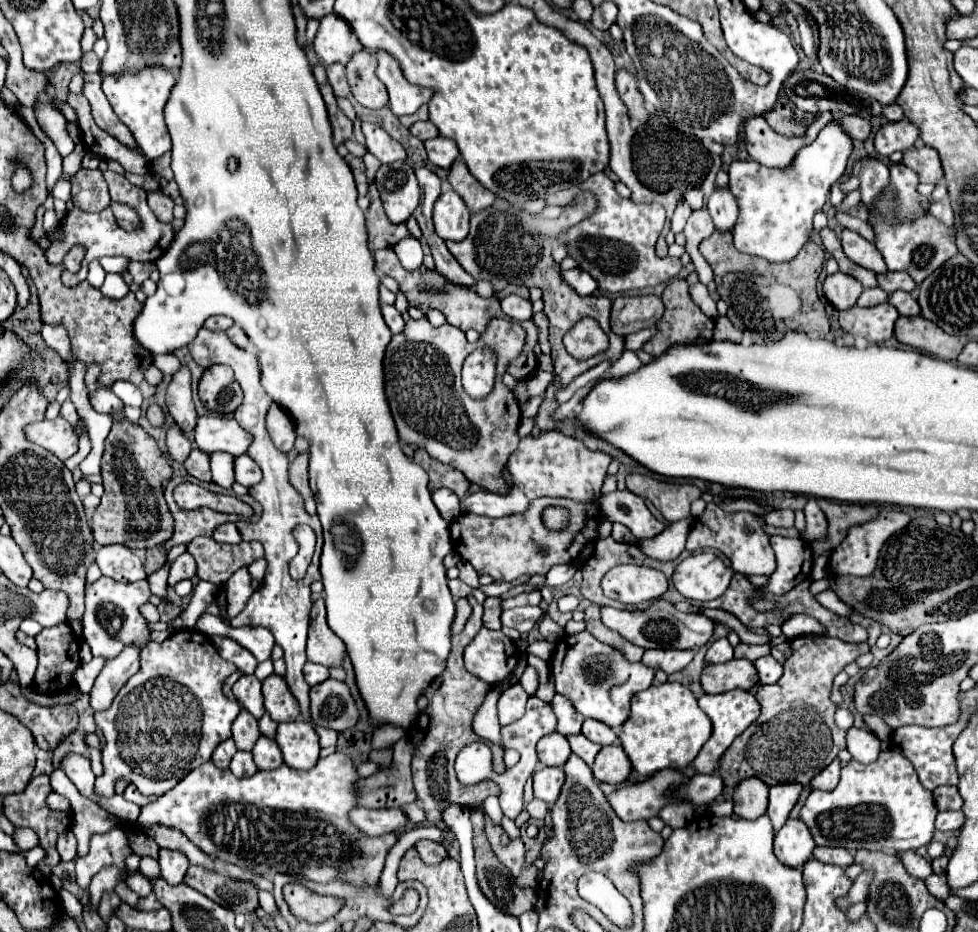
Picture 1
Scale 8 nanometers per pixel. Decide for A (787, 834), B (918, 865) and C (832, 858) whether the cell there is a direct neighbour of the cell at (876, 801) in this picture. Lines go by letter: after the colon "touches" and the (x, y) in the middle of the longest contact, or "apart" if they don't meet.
A: touches (810, 832)
B: touches (906, 850)
C: touches (836, 846)

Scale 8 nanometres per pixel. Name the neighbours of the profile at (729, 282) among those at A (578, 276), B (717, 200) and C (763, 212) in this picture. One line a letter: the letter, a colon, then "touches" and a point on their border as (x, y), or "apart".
A: apart
B: touches (723, 230)
C: touches (762, 257)

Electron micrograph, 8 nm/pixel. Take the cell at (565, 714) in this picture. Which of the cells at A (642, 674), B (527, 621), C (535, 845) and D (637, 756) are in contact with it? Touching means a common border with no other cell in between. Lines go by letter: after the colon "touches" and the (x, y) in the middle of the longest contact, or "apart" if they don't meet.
A: touches (572, 703)
B: apart
C: apart
D: apart

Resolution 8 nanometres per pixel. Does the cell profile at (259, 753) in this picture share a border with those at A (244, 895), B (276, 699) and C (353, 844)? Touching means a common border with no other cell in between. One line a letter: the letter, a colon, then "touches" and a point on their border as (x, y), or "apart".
A: apart
B: apart
C: touches (271, 768)

